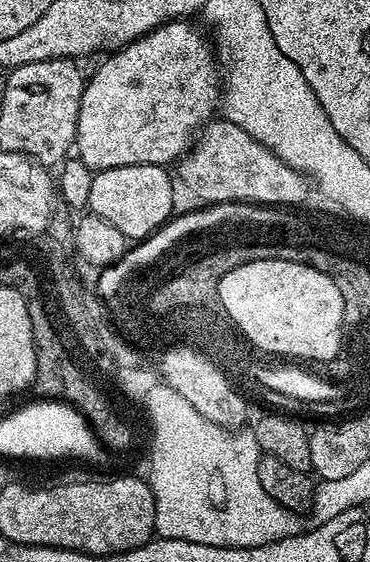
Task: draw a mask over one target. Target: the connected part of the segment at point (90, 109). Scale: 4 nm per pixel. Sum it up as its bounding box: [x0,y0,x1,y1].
[74,22,217,173]

